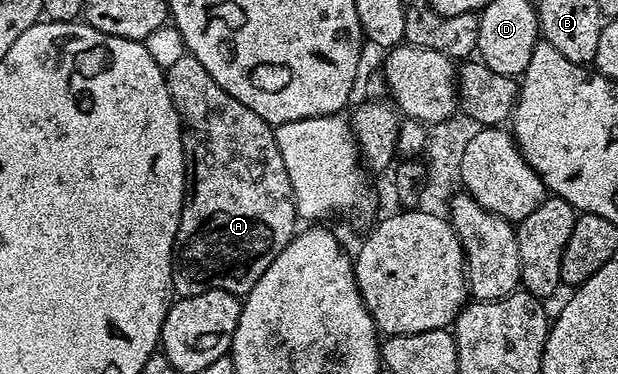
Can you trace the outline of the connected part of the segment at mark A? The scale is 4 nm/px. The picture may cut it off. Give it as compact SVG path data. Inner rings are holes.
M187 54L164 69L164 74L171 102L181 119L187 173L187 195L173 249L173 291L182 297L203 294L207 290L227 290L233 296L244 298L299 228L291 178L287 178L283 154L279 154L274 125L259 118L255 110L247 110L243 102L231 98L231 94L207 74L199 58Z

